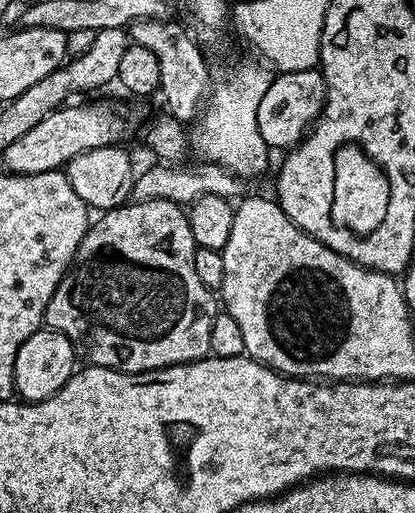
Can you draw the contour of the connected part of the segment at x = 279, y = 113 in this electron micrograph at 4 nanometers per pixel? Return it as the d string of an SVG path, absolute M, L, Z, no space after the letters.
M284 70L276 73L269 84L269 92L261 96L261 104L257 107L257 128L261 132L261 140L265 140L272 151L286 152L292 146L298 146L315 125L326 98L322 70Z

